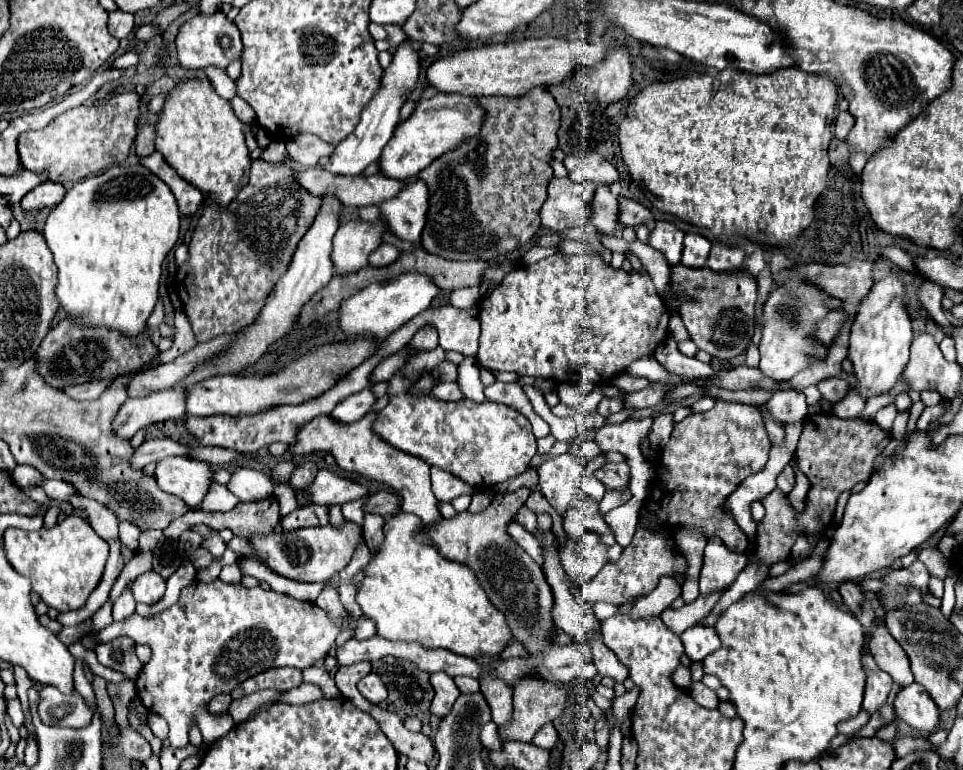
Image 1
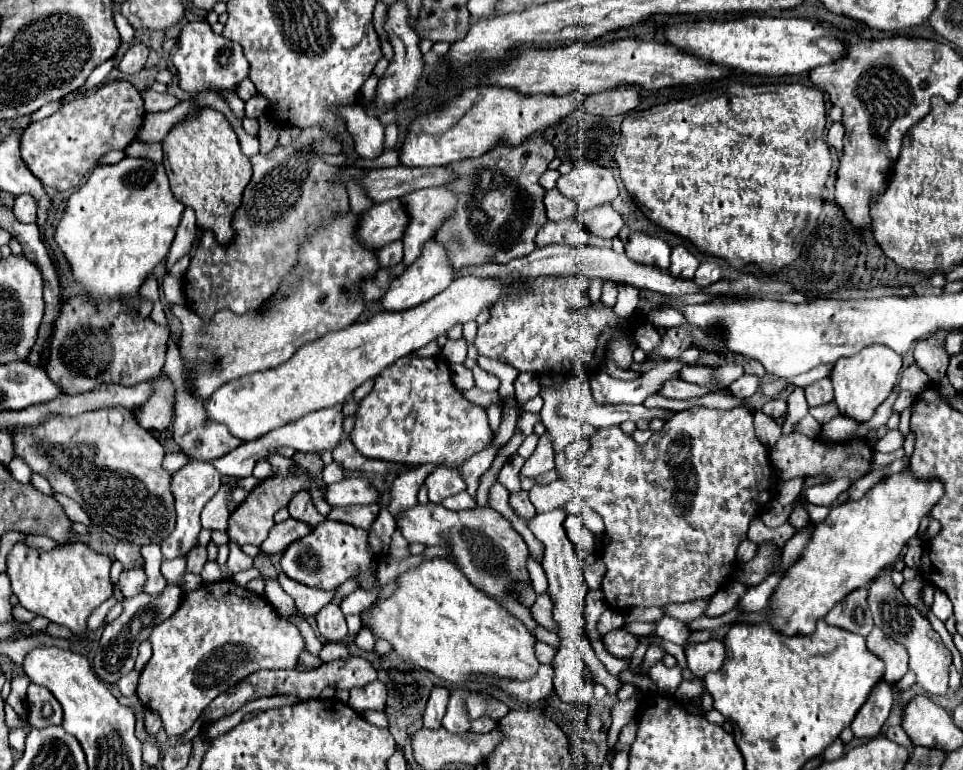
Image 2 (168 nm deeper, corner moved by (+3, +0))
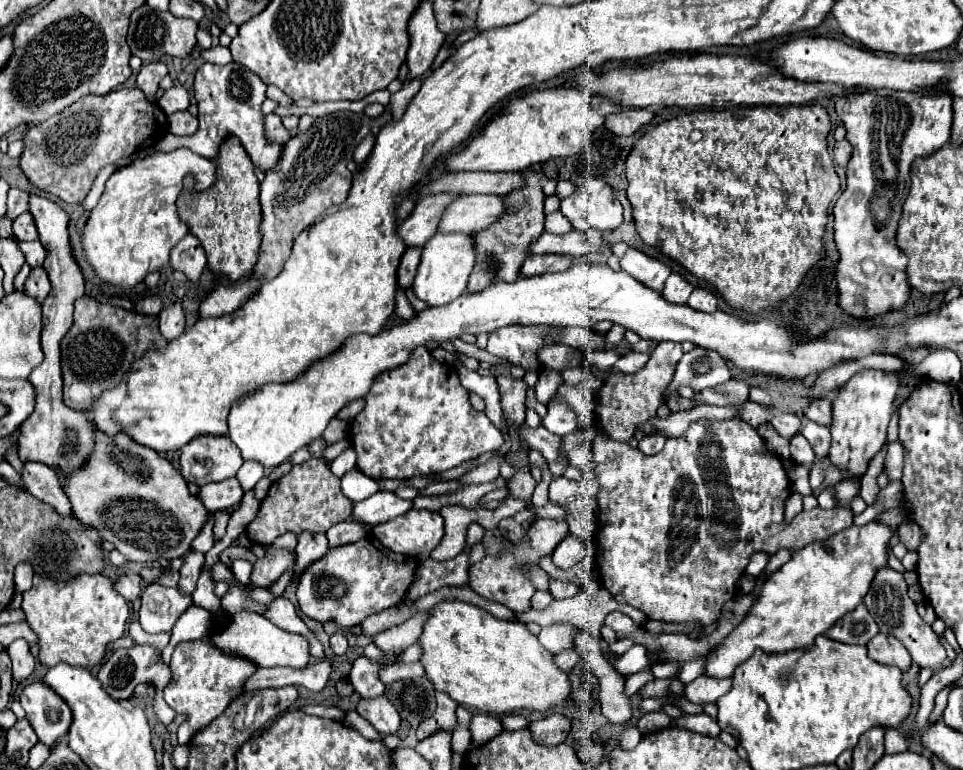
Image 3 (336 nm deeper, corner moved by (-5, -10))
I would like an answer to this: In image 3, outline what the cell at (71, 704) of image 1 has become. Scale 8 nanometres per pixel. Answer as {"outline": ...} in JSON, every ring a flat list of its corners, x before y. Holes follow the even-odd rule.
{"outline":[[43,681,23,687,19,701,27,711,27,719,37,737,45,745,53,745,67,737,71,725,71,709,67,703]]}

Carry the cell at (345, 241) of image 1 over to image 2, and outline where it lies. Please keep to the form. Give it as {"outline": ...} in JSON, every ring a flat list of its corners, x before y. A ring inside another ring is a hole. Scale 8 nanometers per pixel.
{"outline":[[391,199,379,205,373,205,365,215,361,217,357,239,363,247,369,249,381,249,383,245,403,239,403,233,407,229,407,209,403,207,403,201]]}

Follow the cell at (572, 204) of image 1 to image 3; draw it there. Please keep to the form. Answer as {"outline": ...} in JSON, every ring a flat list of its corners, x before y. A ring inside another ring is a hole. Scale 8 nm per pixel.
{"outline":[[555,211,545,217,545,231,549,231,549,233,567,233,571,229,573,227,571,227,569,219,561,211]]}

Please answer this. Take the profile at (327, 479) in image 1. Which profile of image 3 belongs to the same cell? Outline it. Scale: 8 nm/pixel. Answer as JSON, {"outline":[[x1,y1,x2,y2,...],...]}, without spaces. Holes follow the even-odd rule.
{"outline":[[377,491,365,501,353,503,351,517,367,525,379,525,407,513,409,509,411,509,411,501,399,499,395,493,389,491]]}

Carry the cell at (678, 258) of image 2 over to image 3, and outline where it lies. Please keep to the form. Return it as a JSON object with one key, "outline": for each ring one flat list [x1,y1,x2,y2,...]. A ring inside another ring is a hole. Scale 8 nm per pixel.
{"outline":[[671,273,671,277,667,279,667,283,665,283,665,287,663,287,663,297,667,299,667,301,671,301,671,303,687,303,687,299,689,299,689,295,691,295,691,291,693,291,695,287,681,275,681,273]]}

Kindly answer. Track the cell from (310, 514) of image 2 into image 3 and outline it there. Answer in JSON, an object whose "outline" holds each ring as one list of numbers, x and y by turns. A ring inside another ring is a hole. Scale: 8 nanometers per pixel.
{"outline":[[303,531,303,535,297,535,299,537,299,543,295,547,297,551,297,567,295,567,295,577,307,567,311,565,313,561,321,559,327,549,329,549,329,543,327,543,327,537,325,535,309,535,307,531]]}

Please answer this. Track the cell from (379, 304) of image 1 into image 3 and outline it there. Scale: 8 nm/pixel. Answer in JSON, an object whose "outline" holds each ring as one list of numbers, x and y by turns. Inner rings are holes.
{"outline":[[437,233,431,241,425,243,421,265,413,281,413,293,417,299,425,301,429,307,447,305,455,301,467,287,467,277,475,265,475,245,471,235,463,233]]}

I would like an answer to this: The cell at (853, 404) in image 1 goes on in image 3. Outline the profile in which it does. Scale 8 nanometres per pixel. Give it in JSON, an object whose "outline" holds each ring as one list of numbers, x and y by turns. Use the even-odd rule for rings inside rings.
{"outline":[[807,421,805,429,801,429,801,433,807,437,807,441,811,443,811,447,815,449,817,455,821,455,821,457,827,455,829,445,831,445,831,429,829,427]]}

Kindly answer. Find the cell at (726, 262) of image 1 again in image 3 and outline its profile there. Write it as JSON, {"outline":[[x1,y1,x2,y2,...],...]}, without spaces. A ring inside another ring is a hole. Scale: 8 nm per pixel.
{"outline":[[697,287,697,289,691,293,687,305,693,307,693,309,697,309,697,311,707,311,707,313,711,313,711,311,717,311,717,295,715,295,713,291,709,291,709,289]]}

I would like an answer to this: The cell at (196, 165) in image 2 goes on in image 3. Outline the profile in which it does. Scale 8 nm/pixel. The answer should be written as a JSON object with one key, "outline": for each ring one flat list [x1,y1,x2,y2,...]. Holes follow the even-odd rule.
{"outline":[[223,139,219,155,211,161,215,163,215,183,203,191,195,191,195,177,187,175,187,179,183,181,185,191,177,199,177,209,189,231,201,241,207,253,209,269,217,275,223,273,229,281,237,281,245,277,255,265,257,249,261,243,259,181,253,173,251,159,247,159,247,153,243,151,243,147,239,147,239,139]]}

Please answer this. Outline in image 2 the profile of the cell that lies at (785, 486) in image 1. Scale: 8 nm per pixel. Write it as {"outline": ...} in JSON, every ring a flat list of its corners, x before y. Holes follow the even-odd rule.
{"outline":[[795,503,795,511,789,515,789,523,793,525,795,533,799,533,799,531,801,531,803,527,807,527,807,523,809,523,807,511,805,511,805,509,801,509,801,507]]}

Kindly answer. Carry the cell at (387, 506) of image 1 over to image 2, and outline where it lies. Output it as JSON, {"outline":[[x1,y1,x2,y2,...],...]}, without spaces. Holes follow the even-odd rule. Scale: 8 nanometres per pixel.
{"outline":[[349,505,349,507,333,507,327,513,327,519,369,529,377,519,377,515,379,515,379,505]]}

